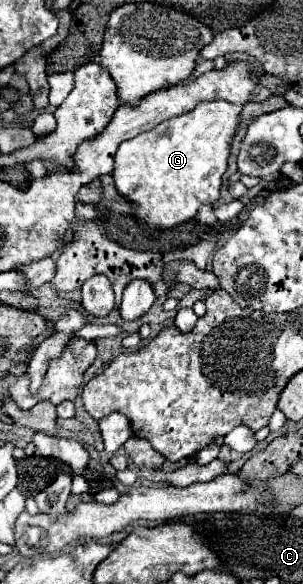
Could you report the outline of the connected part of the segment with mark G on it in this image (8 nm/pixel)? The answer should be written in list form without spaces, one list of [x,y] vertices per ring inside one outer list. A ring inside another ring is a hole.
[[[212,100],[204,104],[196,104],[192,112],[184,112],[164,124],[158,124],[154,130],[138,134],[120,144],[114,156],[114,184],[120,194],[124,194],[134,210],[136,218],[152,228],[174,228],[186,220],[190,220],[200,206],[214,204],[220,198],[222,174],[226,172],[226,160],[230,156],[232,140],[236,136],[240,124],[240,106],[230,104],[226,100]]]

